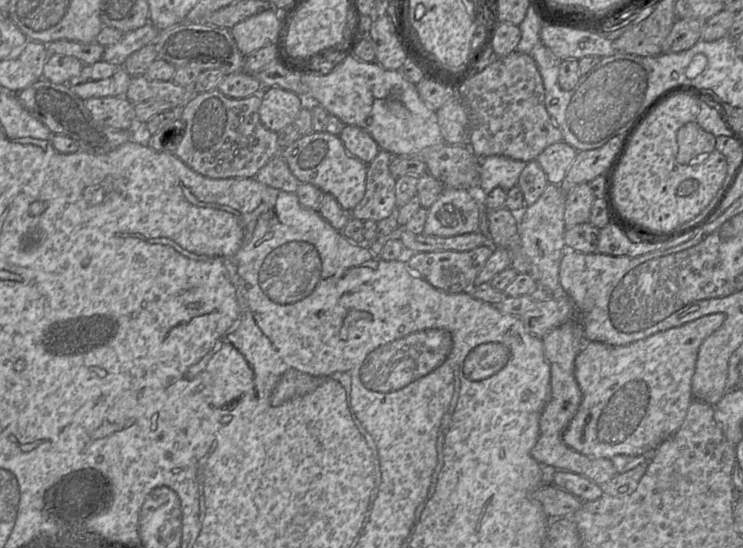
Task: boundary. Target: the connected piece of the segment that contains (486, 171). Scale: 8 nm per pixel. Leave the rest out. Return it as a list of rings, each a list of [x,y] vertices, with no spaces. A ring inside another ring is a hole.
[[[490,155],[480,159],[479,197],[487,196],[495,187],[510,190],[518,184],[519,176],[528,163],[503,155]]]

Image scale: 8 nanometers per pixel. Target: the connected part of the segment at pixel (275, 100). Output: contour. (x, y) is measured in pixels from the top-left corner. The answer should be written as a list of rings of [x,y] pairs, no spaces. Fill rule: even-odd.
[[[262,87],[261,96],[260,120],[267,129],[276,133],[292,124],[306,104],[301,95],[278,87]]]

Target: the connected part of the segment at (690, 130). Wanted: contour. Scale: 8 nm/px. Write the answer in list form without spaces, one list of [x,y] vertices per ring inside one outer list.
[[[696,121],[688,122],[679,128],[677,143],[677,161],[680,164],[694,163],[716,149],[716,137]]]

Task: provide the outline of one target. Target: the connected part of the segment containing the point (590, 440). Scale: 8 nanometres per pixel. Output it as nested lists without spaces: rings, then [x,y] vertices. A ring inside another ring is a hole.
[[[724,313],[708,314],[626,345],[585,342],[574,368],[582,401],[563,432],[564,443],[598,458],[650,455],[683,423],[694,400],[691,382],[699,347],[724,320]]]

